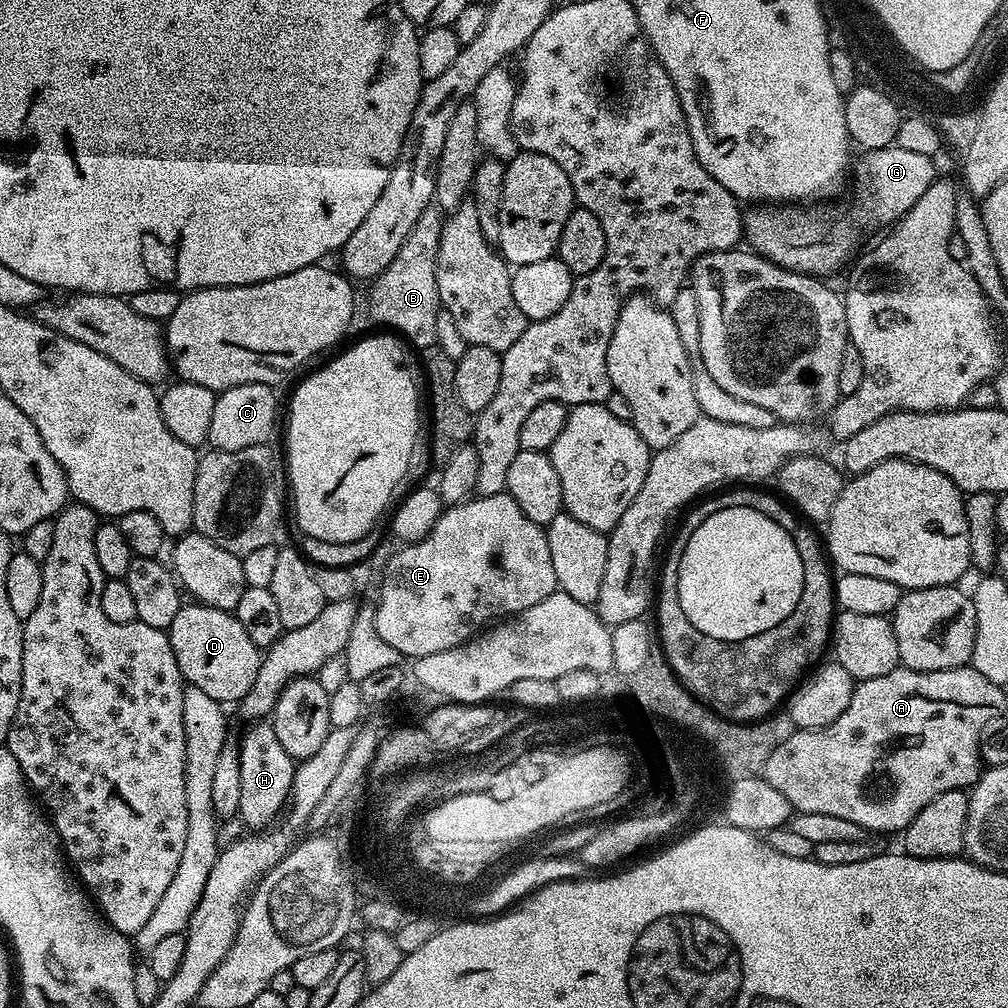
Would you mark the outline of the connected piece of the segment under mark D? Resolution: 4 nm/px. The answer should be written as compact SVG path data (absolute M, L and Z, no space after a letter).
M199 602L185 603L166 629L166 644L174 650L178 670L185 681L216 701L239 702L258 678L261 649L250 642L246 630L242 630L242 622L223 608L211 608Z

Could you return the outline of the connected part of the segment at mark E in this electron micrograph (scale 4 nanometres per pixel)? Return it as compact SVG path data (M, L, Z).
M507 491L489 496L477 495L463 504L445 507L434 530L426 534L426 538L397 549L389 558L384 577L380 580L376 621L378 635L404 658L450 650L471 640L489 622L535 606L542 602L542 598L557 591L554 562L550 562L548 533L522 514L522 506L518 506Z

